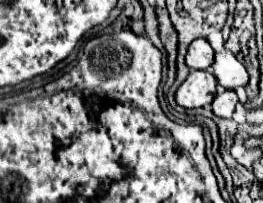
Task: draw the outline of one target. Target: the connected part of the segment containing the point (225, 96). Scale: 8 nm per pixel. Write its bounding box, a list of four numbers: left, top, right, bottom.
[212,88,238,118]

